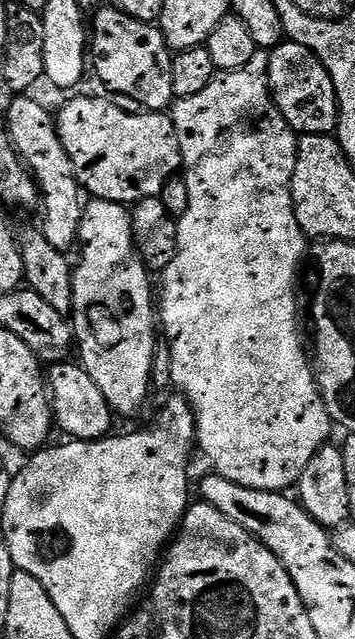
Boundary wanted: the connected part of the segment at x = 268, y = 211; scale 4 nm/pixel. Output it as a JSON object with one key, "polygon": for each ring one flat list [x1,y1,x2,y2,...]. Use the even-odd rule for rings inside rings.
{"polygon":[[256,49,253,60,249,60,249,64,245,64,245,68,237,68,236,70,224,70,216,73,215,79,209,84,209,88,205,88,202,92,197,92,197,96,189,96,188,98,180,98,170,107,169,113,173,124,177,128,177,140,181,144,181,152,183,153,182,177,187,180,189,188,189,208,183,215,178,218,179,227,177,228,177,252,173,256,173,260,163,271,163,299,160,297,157,302,157,314,161,319,161,330,167,333,167,342,171,345,171,382,176,386,178,393,187,399,191,406,191,411,195,414,195,436,197,439,198,449,203,449,205,457,211,461,210,469,216,474,225,476,225,480,233,480,233,484,241,484,245,488,257,488,258,490,274,490,276,492,287,492,298,483,301,472,305,472,305,467,309,465,309,460,313,460,313,456,321,447,328,445,327,438,333,431,333,423,329,412,323,403,319,386,315,382,312,363,309,361,308,351,305,349,305,342,301,339,295,339,295,335,301,332,301,306,295,303,295,277,299,274,299,265,303,262,303,253,309,245,308,239,301,232,301,228,297,224,297,216,293,208,293,196,291,195,291,181,293,180,293,168,297,168,297,144,299,139,295,131,289,128,289,124,281,116,281,112,275,107,275,101,271,99,271,90,269,88,269,80,267,79,267,69,269,68,269,60,267,59,268,51]]}

